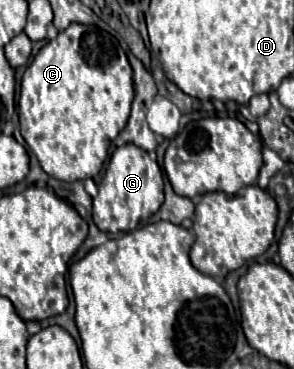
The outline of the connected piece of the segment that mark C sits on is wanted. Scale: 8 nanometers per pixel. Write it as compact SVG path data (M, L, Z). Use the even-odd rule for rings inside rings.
M70 24L66 30L58 32L54 40L48 40L40 52L32 58L30 66L22 76L18 116L20 132L30 146L30 150L40 160L46 174L56 180L74 182L96 176L108 156L108 146L124 128L130 116L130 104L134 98L132 68L126 52L118 40L92 24Z

